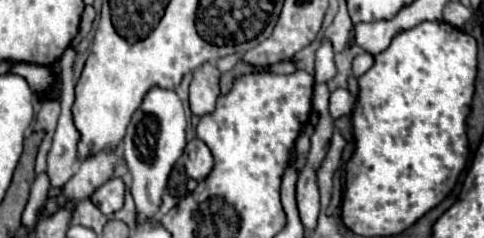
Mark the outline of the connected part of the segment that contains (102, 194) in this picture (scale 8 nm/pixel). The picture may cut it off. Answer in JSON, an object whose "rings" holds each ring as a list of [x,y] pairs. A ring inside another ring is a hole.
{"rings":[[[109,179],[91,195],[91,199],[105,215],[111,215],[123,207],[123,193],[125,193],[123,179]]]}

